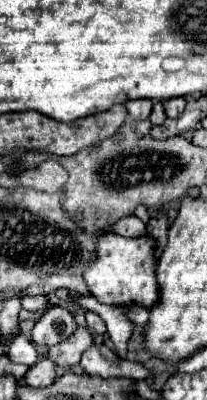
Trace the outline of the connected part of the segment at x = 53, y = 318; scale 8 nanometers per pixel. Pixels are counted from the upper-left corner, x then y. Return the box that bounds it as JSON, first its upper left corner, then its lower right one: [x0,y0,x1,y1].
[32,307,76,347]

